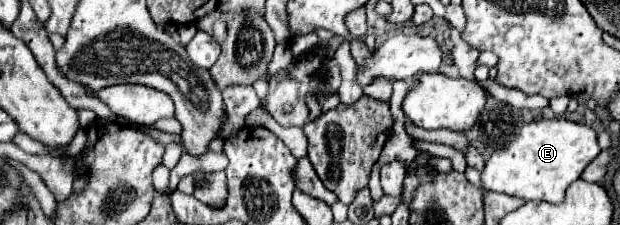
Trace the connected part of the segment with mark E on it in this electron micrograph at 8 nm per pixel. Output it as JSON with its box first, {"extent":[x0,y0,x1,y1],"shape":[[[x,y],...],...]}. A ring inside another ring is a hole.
{"extent":[482,118,598,204],"shape":[[[566,118],[528,122],[522,126],[522,132],[514,142],[492,154],[482,172],[482,182],[490,192],[504,192],[524,200],[562,204],[566,188],[580,178],[584,168],[598,154],[598,136],[588,124],[572,122]]]}

